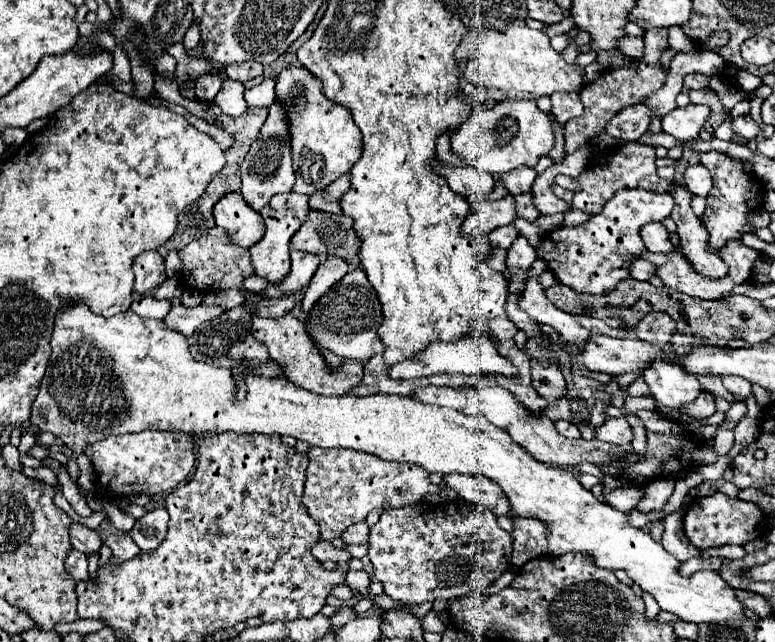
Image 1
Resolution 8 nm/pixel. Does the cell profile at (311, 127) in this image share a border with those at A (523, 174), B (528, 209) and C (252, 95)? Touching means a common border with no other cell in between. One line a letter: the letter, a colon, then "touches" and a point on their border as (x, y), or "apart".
A: apart
B: apart
C: touches (274, 89)

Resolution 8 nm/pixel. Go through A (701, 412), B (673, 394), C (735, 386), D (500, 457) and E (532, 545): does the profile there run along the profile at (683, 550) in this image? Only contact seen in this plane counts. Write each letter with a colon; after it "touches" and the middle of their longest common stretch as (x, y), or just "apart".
A: apart
B: apart
C: apart
D: touches (669, 552)
E: apart

